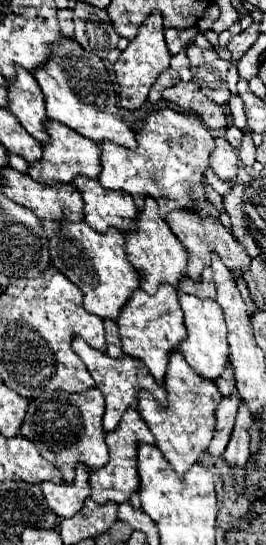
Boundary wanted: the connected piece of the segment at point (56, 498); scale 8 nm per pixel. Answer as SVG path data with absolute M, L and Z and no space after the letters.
M80 464L76 468L74 484L46 484L46 482L42 482L42 492L48 500L48 506L60 518L72 518L76 512L80 512L80 508L84 506L84 500L90 496L88 480L90 480L90 468Z

